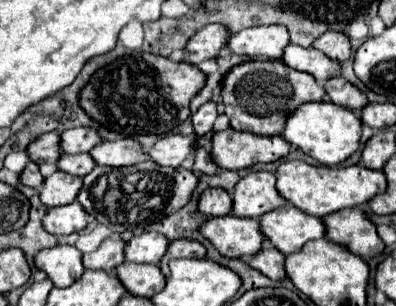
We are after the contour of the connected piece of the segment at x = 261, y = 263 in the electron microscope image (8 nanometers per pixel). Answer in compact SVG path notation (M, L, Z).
M264 248L260 254L252 256L250 266L260 270L262 274L270 276L272 280L284 280L286 278L286 270L284 270L284 254L280 254L280 250L276 248Z

